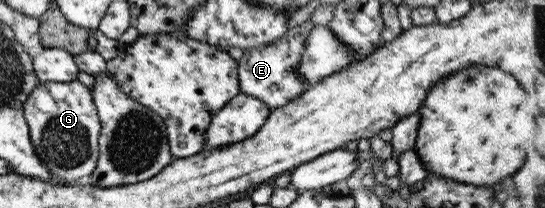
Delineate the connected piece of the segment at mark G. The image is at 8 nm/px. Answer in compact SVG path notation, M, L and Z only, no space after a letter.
M78 80L39 83L24 103L24 116L35 154L59 184L92 175L98 155L101 122L91 90Z

